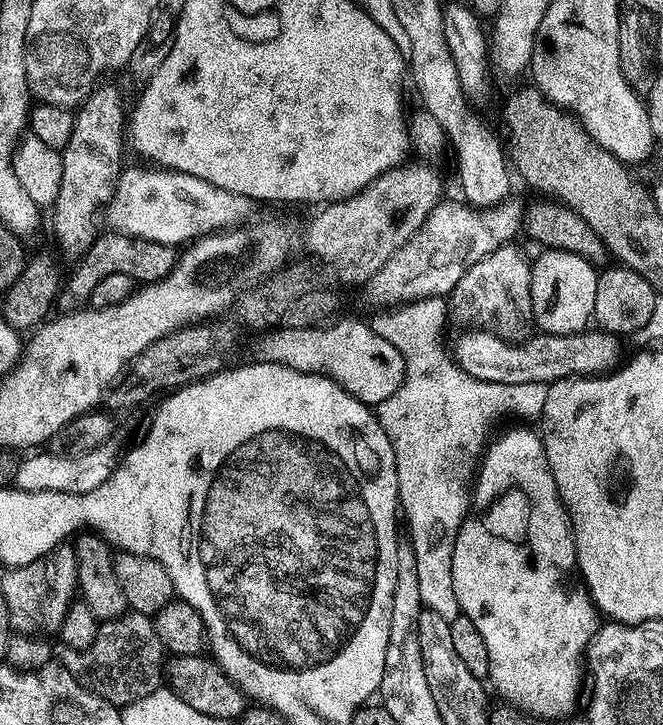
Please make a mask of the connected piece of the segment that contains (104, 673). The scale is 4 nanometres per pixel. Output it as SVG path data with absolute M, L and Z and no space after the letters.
M131 610L118 620L103 621L91 648L74 650L60 646L55 649L54 656L83 688L117 706L133 704L138 698L161 687L166 662L166 653L156 633L153 617Z

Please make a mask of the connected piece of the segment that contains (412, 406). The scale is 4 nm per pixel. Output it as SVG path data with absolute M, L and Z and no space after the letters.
M447 352L436 356L436 364L432 364L432 368L424 368L424 372L412 372L412 376L403 376L393 387L390 396L378 406L380 425L382 430L386 430L394 450L400 495L398 508L403 519L404 516L408 519L407 535L412 542L418 566L418 591L422 594L427 611L442 614L442 618L450 622L461 615L458 594L454 594L452 555L460 523L470 508L470 492L464 489L464 482L460 478L464 447L478 443L495 416L517 416L520 422L528 422L531 416L532 419L539 418L546 406L547 393L548 385L542 382L486 382L474 378L462 371Z

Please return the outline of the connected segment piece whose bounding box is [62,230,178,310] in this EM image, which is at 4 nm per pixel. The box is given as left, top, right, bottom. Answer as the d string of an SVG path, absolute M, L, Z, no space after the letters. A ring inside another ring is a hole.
M119 230L101 231L96 241L86 250L86 254L75 263L72 273L67 273L62 287L70 290L72 294L72 305L77 310L83 309L86 302L91 301L94 286L106 278L106 274L130 274L134 282L141 285L152 284L156 280L166 278L170 270L176 265L178 252L171 244L143 240L141 236L132 236Z

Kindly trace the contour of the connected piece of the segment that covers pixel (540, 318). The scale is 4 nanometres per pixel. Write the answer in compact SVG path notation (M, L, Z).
M545 250L531 265L530 298L535 327L541 333L559 336L585 331L594 320L594 294L598 291L598 272L592 261L578 254Z

